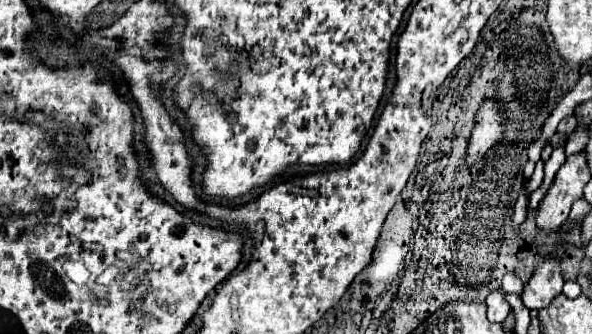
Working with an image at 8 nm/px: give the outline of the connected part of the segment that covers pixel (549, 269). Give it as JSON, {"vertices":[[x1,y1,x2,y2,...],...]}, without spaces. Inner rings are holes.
{"vertices":[[551,255,545,263,533,269,533,275,521,293,521,301,527,309,543,309,555,295,561,293,561,287,563,275,559,267,559,257]]}

